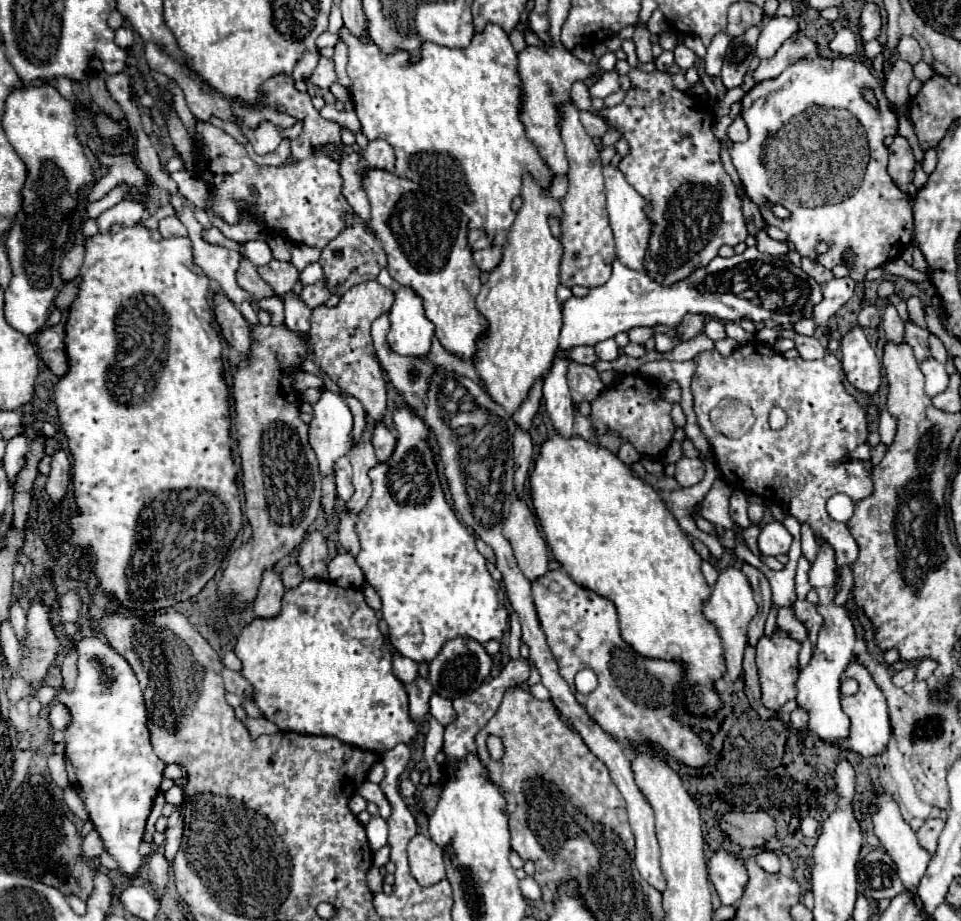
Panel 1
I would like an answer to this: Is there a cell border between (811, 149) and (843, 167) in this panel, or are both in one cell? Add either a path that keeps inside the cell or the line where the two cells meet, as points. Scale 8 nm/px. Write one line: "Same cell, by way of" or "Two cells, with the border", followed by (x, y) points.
Same cell, by way of (827, 151)

